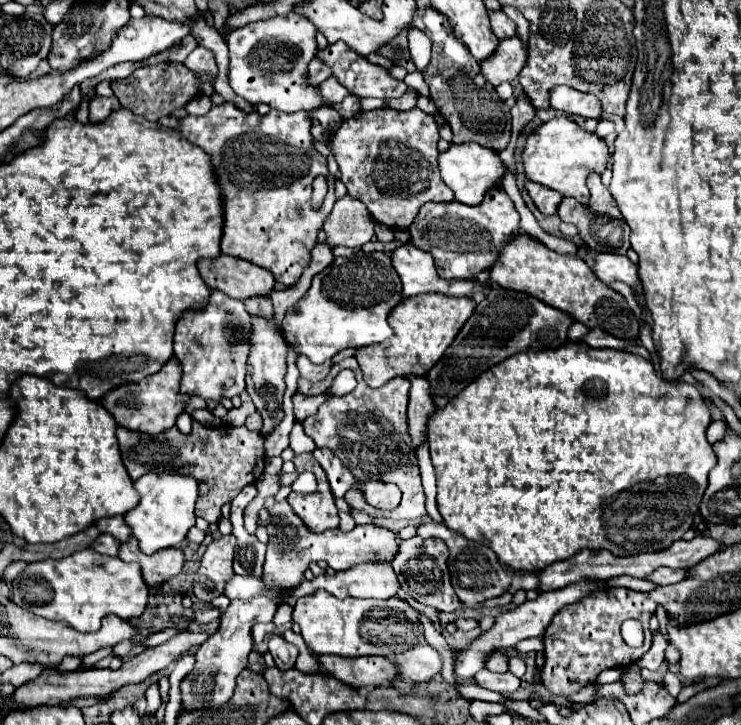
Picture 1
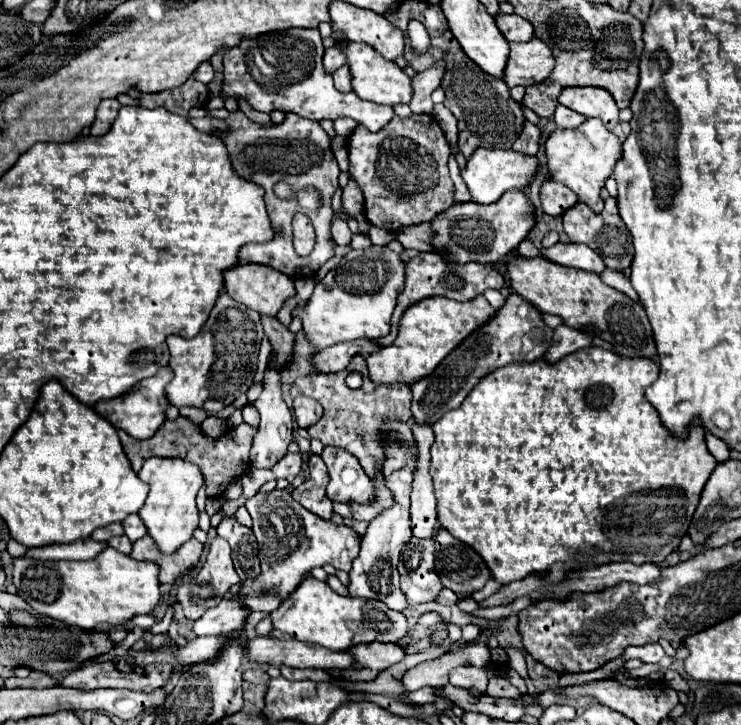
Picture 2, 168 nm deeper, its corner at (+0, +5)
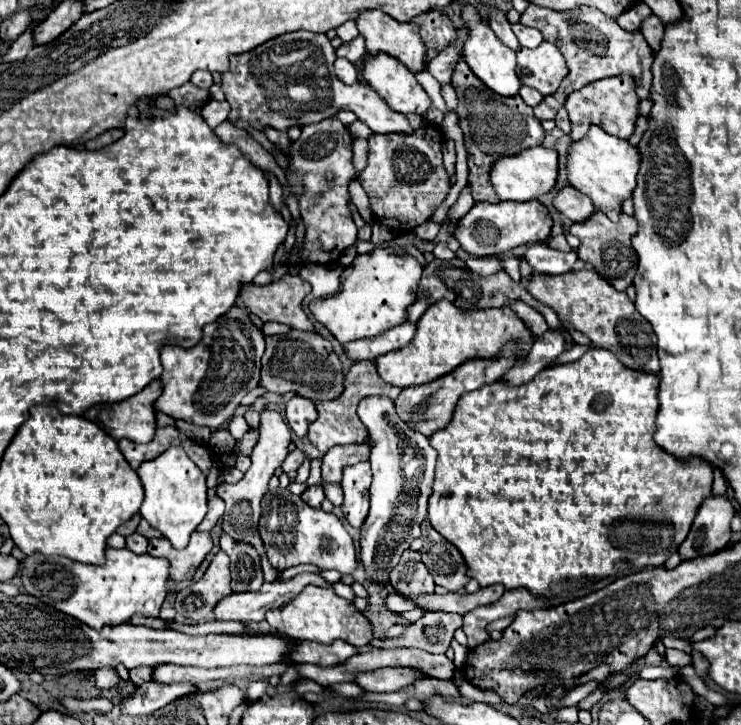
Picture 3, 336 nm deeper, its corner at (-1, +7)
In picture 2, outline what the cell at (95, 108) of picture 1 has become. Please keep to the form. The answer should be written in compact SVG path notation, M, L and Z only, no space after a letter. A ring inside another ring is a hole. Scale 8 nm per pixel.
M114 98L102 100L102 104L98 106L98 112L96 112L96 120L94 120L92 128L90 128L90 136L94 136L94 138L104 136L110 130L112 122L116 120L118 110L120 110L120 102L118 100L114 100Z

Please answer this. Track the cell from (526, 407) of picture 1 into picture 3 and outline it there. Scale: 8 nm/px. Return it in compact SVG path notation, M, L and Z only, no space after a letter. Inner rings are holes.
M589 348L579 360L569 364L555 364L539 372L531 382L521 386L509 386L505 382L495 382L491 386L481 386L479 390L463 394L455 406L451 422L435 432L429 440L437 450L437 466L433 480L433 494L429 498L429 522L443 534L451 544L455 544L469 566L469 576L481 586L503 584L505 588L527 588L531 594L547 596L553 582L571 580L573 584L585 584L587 580L617 578L631 572L645 570L647 566L663 566L665 560L677 552L681 542L693 524L699 504L711 494L713 466L703 462L703 458L691 458L691 462L679 462L671 458L665 450L659 450L653 440L655 416L657 416L657 384L659 376L643 370L631 370L623 366L615 354L607 350Z

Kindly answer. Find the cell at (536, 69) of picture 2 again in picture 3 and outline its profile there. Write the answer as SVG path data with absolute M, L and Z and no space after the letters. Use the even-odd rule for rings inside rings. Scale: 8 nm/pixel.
M541 42L537 48L517 50L517 76L525 86L539 90L543 96L553 94L567 76L567 64L557 46Z

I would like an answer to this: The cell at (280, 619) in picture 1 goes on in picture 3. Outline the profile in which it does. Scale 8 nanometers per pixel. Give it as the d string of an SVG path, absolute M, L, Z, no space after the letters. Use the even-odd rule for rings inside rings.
M203 622L195 626L185 626L185 624L169 624L169 628L175 628L185 634L241 634L247 626L241 622Z

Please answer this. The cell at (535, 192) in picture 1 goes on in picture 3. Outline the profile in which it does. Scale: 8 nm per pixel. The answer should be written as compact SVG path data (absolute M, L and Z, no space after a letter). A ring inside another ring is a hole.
M565 186L561 188L555 198L553 198L553 206L563 214L567 216L569 220L573 222L583 222L585 218L589 218L593 214L593 204L591 204L591 198L581 194L579 190L575 190L573 186Z

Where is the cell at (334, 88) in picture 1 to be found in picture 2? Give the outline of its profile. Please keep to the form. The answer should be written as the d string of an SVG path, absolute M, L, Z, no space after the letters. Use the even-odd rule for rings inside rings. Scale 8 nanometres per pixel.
M344 64L342 68L338 68L338 72L334 72L332 74L334 76L334 84L336 84L336 88L340 90L340 92L350 92L352 90L352 76L350 76L350 68L348 68L348 64Z

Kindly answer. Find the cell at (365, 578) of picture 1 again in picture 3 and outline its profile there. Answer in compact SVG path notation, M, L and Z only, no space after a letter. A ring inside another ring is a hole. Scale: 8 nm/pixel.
M369 396L359 402L357 408L359 418L369 430L369 444L371 444L371 470L373 470L373 484L371 484L371 510L367 520L361 526L361 564L365 568L365 574L369 580L381 584L381 576L389 576L391 572L391 560L399 560L401 552L411 546L411 542L419 536L419 524L427 516L427 498L431 494L431 482L433 482L433 470L435 470L435 458L437 452L431 448L429 438L413 432L395 412L393 400L381 398L381 396ZM413 516L411 522L407 518Z

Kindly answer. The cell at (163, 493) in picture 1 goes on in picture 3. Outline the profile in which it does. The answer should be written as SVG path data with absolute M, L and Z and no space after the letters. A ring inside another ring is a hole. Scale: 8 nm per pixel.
M171 448L151 462L143 462L137 470L143 488L145 502L141 506L141 516L157 528L175 548L185 548L189 544L191 532L201 524L207 514L207 486L205 474L195 466L195 462L185 454L183 448Z

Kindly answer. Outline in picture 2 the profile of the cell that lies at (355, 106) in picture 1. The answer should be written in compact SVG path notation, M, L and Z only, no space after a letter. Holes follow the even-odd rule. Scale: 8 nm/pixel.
M290 28L286 32L272 32L268 36L246 40L238 48L228 50L224 54L224 80L238 82L238 98L244 98L254 110L266 114L274 110L294 112L316 122L350 116L370 132L382 130L394 118L394 110L370 104L368 100L358 98L356 92L338 92L332 84L332 74L324 70L322 58L324 46L318 28Z

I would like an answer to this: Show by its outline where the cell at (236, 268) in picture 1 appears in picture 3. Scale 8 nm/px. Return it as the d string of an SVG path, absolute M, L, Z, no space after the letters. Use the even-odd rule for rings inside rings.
M285 274L281 280L259 286L259 284L241 284L241 292L239 298L243 300L243 304L247 306L247 310L255 316L261 318L261 322L283 322L289 324L291 328L299 328L299 330L313 330L313 324L309 322L309 318L305 316L301 302L303 298L311 292L311 286L299 276L299 274Z

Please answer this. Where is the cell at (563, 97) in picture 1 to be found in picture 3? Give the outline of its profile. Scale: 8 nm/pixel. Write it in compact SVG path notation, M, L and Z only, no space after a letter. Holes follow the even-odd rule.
M629 74L613 76L613 78L603 78L597 82L591 82L589 86L583 86L581 90L569 94L565 108L571 118L571 138L579 140L587 134L591 124L601 126L605 132L617 136L617 138L629 138L633 128L635 128L635 118L637 118L637 104L639 98L635 94L635 84Z

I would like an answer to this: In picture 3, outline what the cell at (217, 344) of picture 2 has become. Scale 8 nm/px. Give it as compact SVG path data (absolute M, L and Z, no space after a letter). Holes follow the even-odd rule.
M235 304L227 314L219 316L219 320L207 324L203 328L203 338L193 348L181 346L163 346L161 350L161 364L163 364L163 394L155 402L155 410L165 412L173 418L181 418L199 426L221 428L239 408L243 396L259 384L259 370L261 370L261 356L265 350L265 334L263 330L251 320L249 312Z

